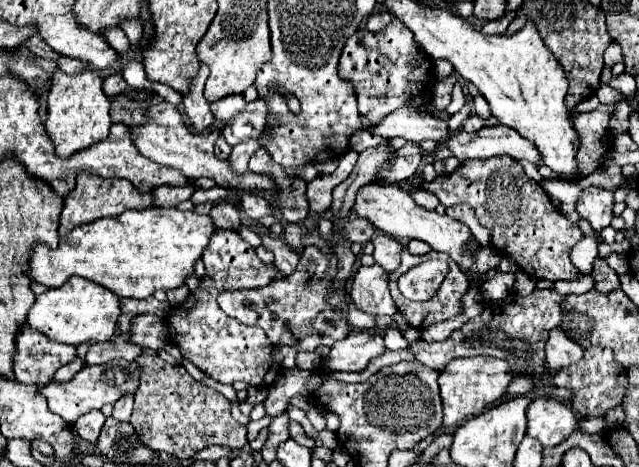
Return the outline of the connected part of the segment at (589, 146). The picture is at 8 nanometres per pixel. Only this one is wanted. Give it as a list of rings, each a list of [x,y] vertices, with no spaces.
[[[599,106],[593,112],[577,112],[575,124],[581,132],[581,150],[577,162],[581,164],[581,176],[597,170],[597,156],[609,148],[609,118],[613,106]]]

